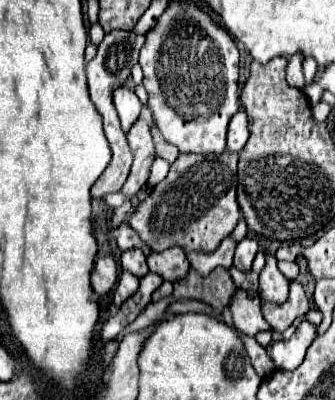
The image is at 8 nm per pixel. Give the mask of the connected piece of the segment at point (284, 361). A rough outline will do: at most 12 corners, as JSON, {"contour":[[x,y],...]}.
{"contour":[[304,320],[288,342],[268,346],[278,370],[302,364],[316,328]]}

